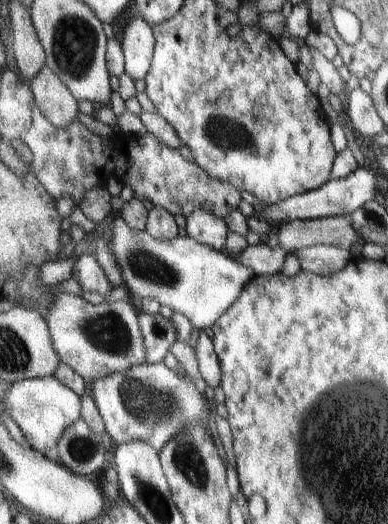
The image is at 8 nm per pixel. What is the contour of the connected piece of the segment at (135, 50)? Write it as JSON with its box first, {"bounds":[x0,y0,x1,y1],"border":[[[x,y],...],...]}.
{"bounds":[121,16,155,80],"border":[[[141,16],[133,18],[123,30],[121,41],[125,54],[125,69],[134,80],[145,80],[155,53],[153,25]]]}

